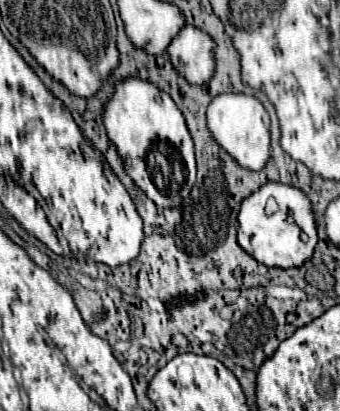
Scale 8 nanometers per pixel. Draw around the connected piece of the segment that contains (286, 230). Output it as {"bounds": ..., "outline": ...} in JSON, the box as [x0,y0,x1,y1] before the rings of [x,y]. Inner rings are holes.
{"bounds":[238,182,318,268],"outline":[[[268,182],[258,192],[250,194],[242,200],[238,212],[238,244],[244,252],[248,252],[254,260],[268,268],[300,268],[306,260],[312,258],[312,250],[318,242],[316,222],[312,214],[312,206],[304,192],[292,186]],[[274,196],[278,202],[278,212],[274,216],[266,216],[264,206],[268,198]]]}

